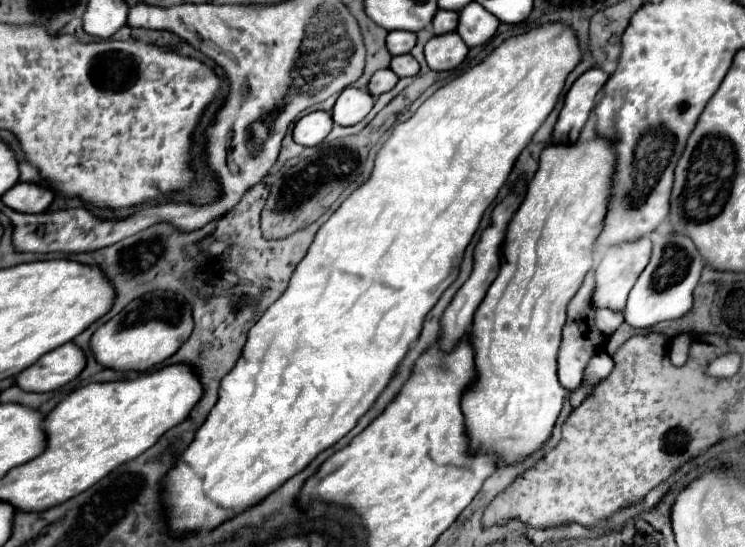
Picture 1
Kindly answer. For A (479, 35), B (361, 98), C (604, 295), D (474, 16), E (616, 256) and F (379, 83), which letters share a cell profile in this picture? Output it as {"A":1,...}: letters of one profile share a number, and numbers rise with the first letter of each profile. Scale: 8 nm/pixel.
{"A":1,"B":2,"C":3,"D":1,"E":3,"F":4}

